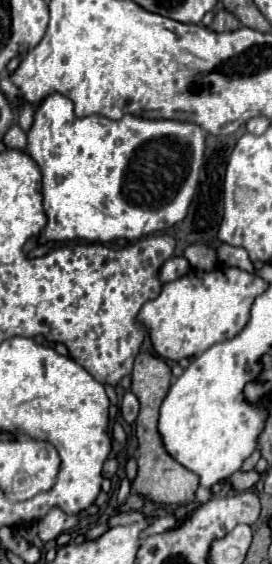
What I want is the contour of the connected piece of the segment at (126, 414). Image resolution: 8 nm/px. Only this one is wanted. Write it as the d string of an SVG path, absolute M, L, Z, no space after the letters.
M126 391L124 393L124 399L122 399L122 407L120 407L124 421L134 423L136 421L136 415L138 415L138 409L140 409L140 405L138 405L136 395L132 391Z

